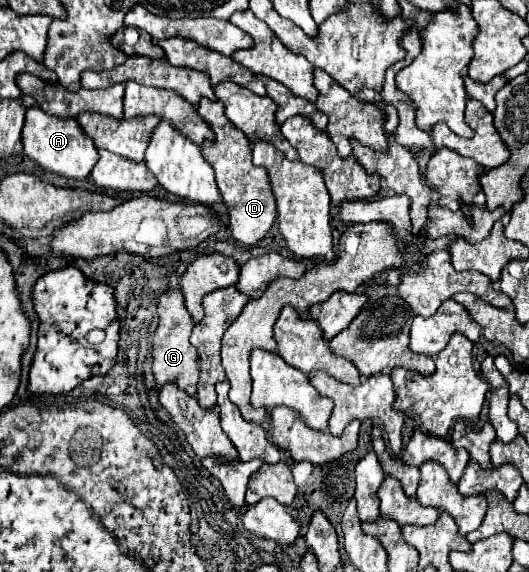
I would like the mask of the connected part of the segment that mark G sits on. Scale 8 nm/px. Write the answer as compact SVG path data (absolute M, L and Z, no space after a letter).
M173 289L173 291L165 291L159 297L159 327L153 335L153 373L155 373L155 381L157 387L175 381L183 391L187 391L189 395L197 393L197 379L199 379L199 355L195 351L195 347L189 343L191 337L191 329L195 327L191 313L185 307L185 299L181 295L181 289Z

